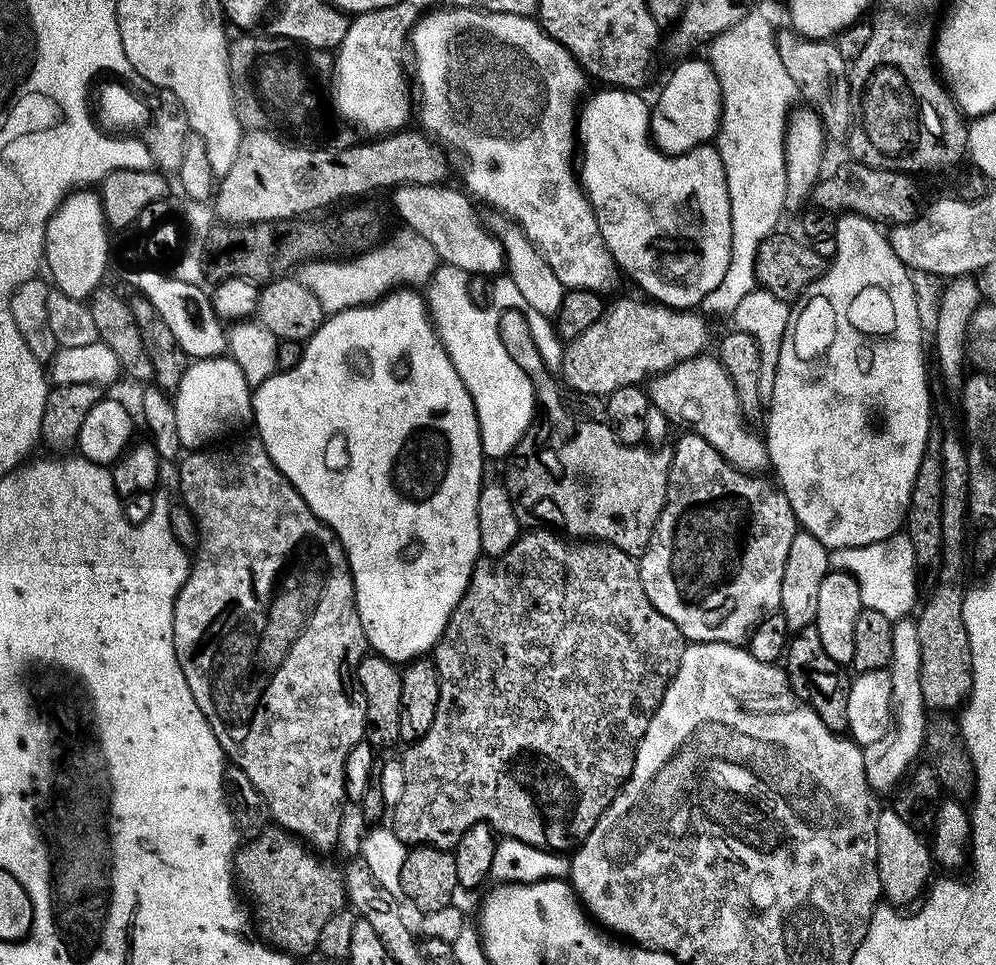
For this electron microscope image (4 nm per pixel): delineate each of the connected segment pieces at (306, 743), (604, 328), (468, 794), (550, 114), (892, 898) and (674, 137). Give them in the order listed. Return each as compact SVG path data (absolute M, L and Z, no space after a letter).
M259 438L240 440L229 448L216 447L220 446L189 451L185 455L188 457L180 464L180 496L185 506L196 515L194 524L199 532L196 556L194 552L188 577L178 590L172 611L174 654L178 658L178 666L182 666L182 674L186 674L186 686L190 686L190 694L194 694L198 710L202 710L210 730L214 730L214 738L218 738L220 749L235 768L250 778L254 790L262 794L269 817L285 832L299 836L313 849L332 848L339 842L340 827L344 824L344 763L350 750L354 750L354 746L364 740L364 699L356 685L356 667L369 647L360 621L358 593L352 580L352 569L336 533L312 513L296 487L278 471L276 463Z
M622 298L614 304L609 303L601 318L589 329L576 335L563 347L560 372L565 387L577 395L607 397L624 385L640 384L655 375L663 375L666 369L673 368L678 362L699 355L708 342L708 326L697 311L689 309L671 309L667 305L639 298Z
M544 530L548 532L528 532L525 531L514 542L514 546L510 546L510 550L506 550L506 554L495 558L481 558L476 561L476 565L472 568L472 577L466 586L466 590L462 594L462 598L456 603L456 609L452 612L452 616L448 619L448 625L444 627L444 632L440 636L440 641L434 649L434 659L436 669L438 670L438 678L440 679L440 693L438 694L438 714L434 714L434 722L430 725L430 730L426 730L426 734L415 743L409 745L401 755L403 762L403 774L405 775L405 789L402 790L402 797L392 806L392 821L390 827L396 837L404 844L409 846L419 846L421 844L431 844L433 840L436 843L433 848L455 849L456 844L462 838L462 834L466 830L470 830L470 826L475 824L488 823L493 832L501 837L517 840L518 842L526 842L530 846L538 846L539 848L547 848L549 852L567 853L569 850L575 849L584 843L591 830L598 822L598 818L603 816L605 810L612 804L613 799L624 787L630 774L633 772L634 762L636 761L637 746L641 742L641 738L645 736L646 728L650 724L650 718L656 712L661 700L664 697L668 683L674 678L674 674L678 670L678 666L682 662L682 654L686 647L686 641L682 633L678 630L678 626L674 626L674 622L670 622L670 618L666 618L659 612L657 608L651 604L646 598L646 594L642 590L642 582L640 581L640 569L637 561L633 559L627 552L623 552L621 548L615 548L613 544L603 542L569 542L563 535L557 534L552 530Z
M437 7L417 19L410 32L410 52L416 55L416 76L420 79L420 100L424 103L424 120L430 127L436 128L444 120L440 128L440 136L444 139L443 147L449 153L460 159L460 172L464 175L463 187L477 201L489 204L497 208L501 217L507 218L525 234L529 242L534 245L546 258L550 270L558 278L558 282L564 284L568 290L583 290L586 292L607 293L607 288L618 277L616 263L612 260L610 250L598 230L596 215L590 206L584 189L580 187L577 177L574 175L574 164L568 159L574 156L574 133L578 128L578 101L581 99L580 91L584 88L586 73L566 49L554 38L550 38L544 29L532 16L519 16L518 14L506 14L505 12L486 12L483 8L446 8Z
M881 809L877 833L879 882L881 893L893 905L911 905L927 889L928 878L932 868L934 869L934 858L931 854L931 847L927 844L925 837L923 840L921 836L923 835L898 815L895 809Z
M684 58L668 76L652 108L650 140L661 153L681 156L699 144L707 144L720 131L720 87L707 59Z

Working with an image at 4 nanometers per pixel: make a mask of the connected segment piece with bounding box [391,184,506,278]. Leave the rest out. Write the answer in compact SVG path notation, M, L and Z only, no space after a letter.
M402 184L391 193L392 204L402 218L402 224L430 242L443 263L458 266L458 270L473 277L495 277L506 268L504 247L486 224L480 221L469 195L461 189L458 190L450 187L450 184Z

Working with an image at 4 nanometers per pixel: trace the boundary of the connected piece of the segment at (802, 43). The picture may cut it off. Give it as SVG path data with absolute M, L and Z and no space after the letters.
M785 26L777 31L776 45L778 58L786 66L786 74L794 78L797 93L804 96L819 113L824 124L825 133L836 140L843 141L854 124L854 101L848 82L846 61L843 54L836 49L835 43L828 40L810 40L801 36L791 27Z

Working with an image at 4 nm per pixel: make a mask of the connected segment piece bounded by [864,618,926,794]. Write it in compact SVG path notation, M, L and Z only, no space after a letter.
M897 619L893 623L892 663L887 673L890 678L890 694L892 695L890 727L881 740L864 748L866 778L868 785L877 794L888 792L892 787L895 789L903 781L909 768L917 763L924 747L926 709L920 685L920 647L915 619Z

